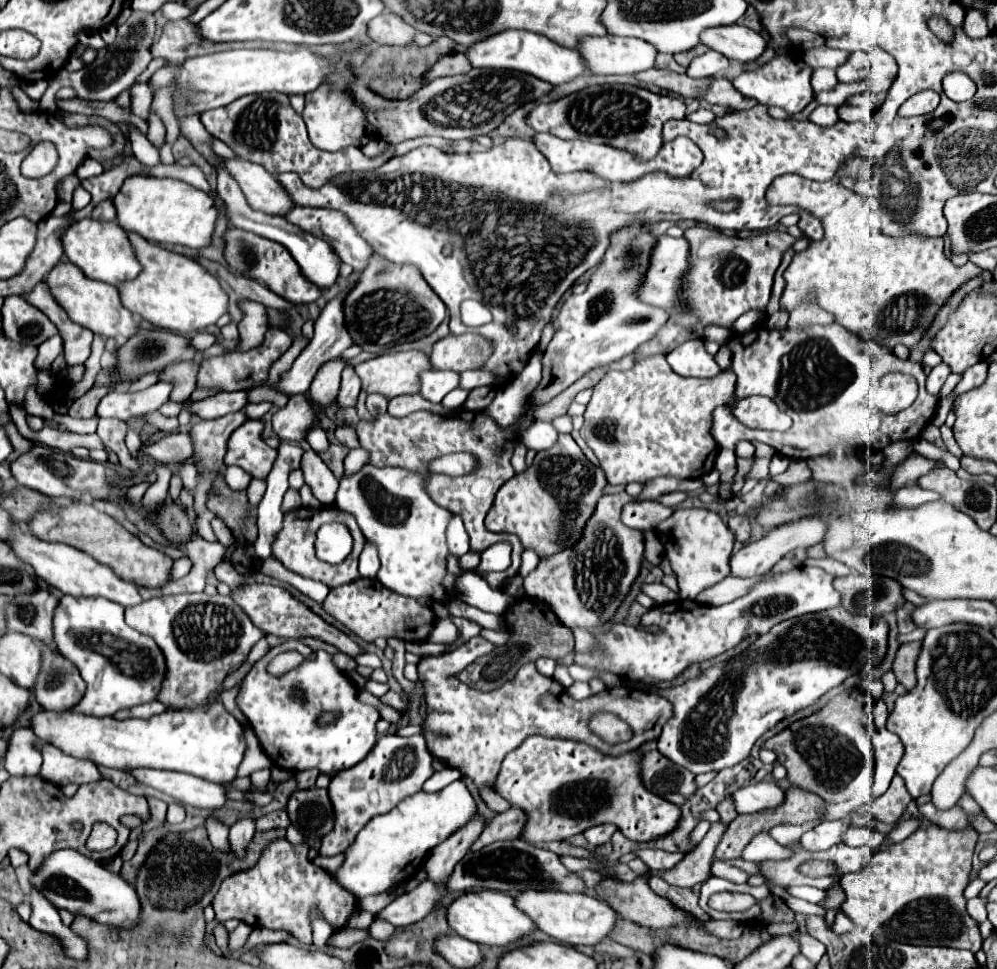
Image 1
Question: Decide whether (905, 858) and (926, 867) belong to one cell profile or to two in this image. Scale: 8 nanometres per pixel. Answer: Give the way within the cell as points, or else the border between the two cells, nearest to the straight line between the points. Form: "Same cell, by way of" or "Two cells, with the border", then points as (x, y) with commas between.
Same cell, by way of (916, 857)

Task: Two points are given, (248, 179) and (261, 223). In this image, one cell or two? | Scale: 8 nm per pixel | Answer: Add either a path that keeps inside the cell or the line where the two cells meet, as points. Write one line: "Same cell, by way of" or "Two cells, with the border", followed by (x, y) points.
Two cells, with the border (219, 165), (224, 166), (228, 174), (239, 184), (244, 198), (254, 210), (262, 211), (269, 215), (285, 217)

